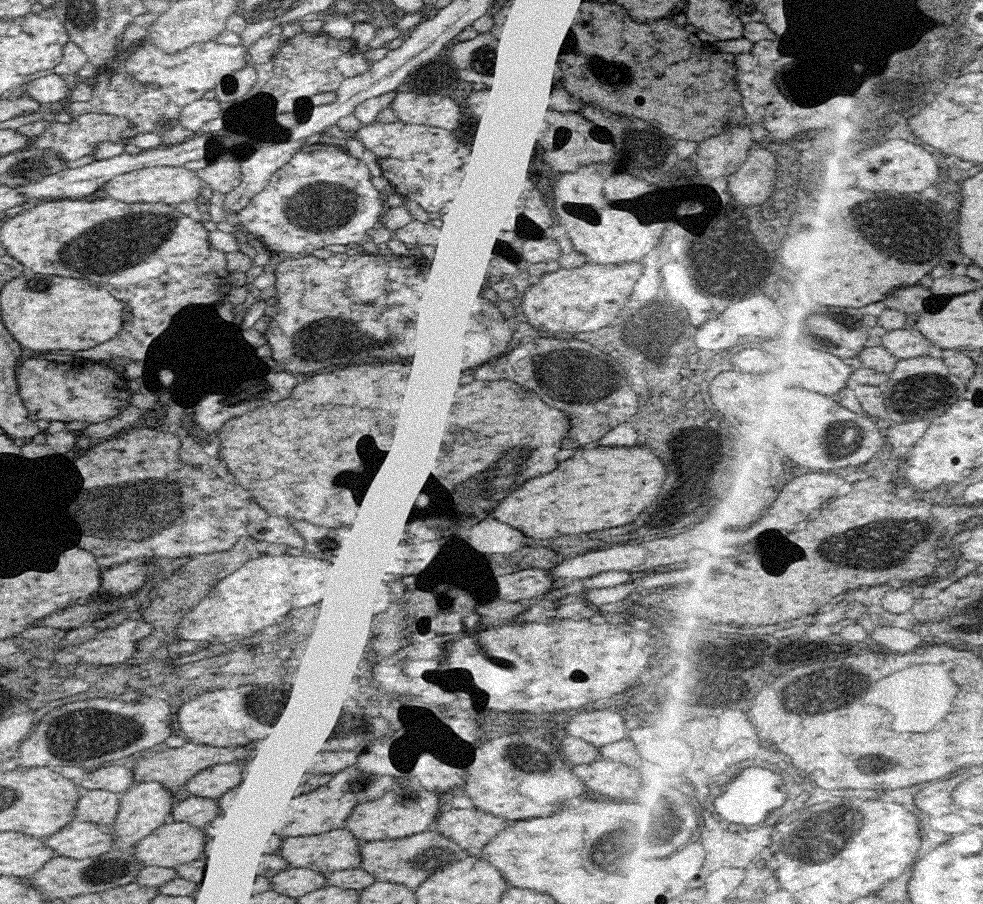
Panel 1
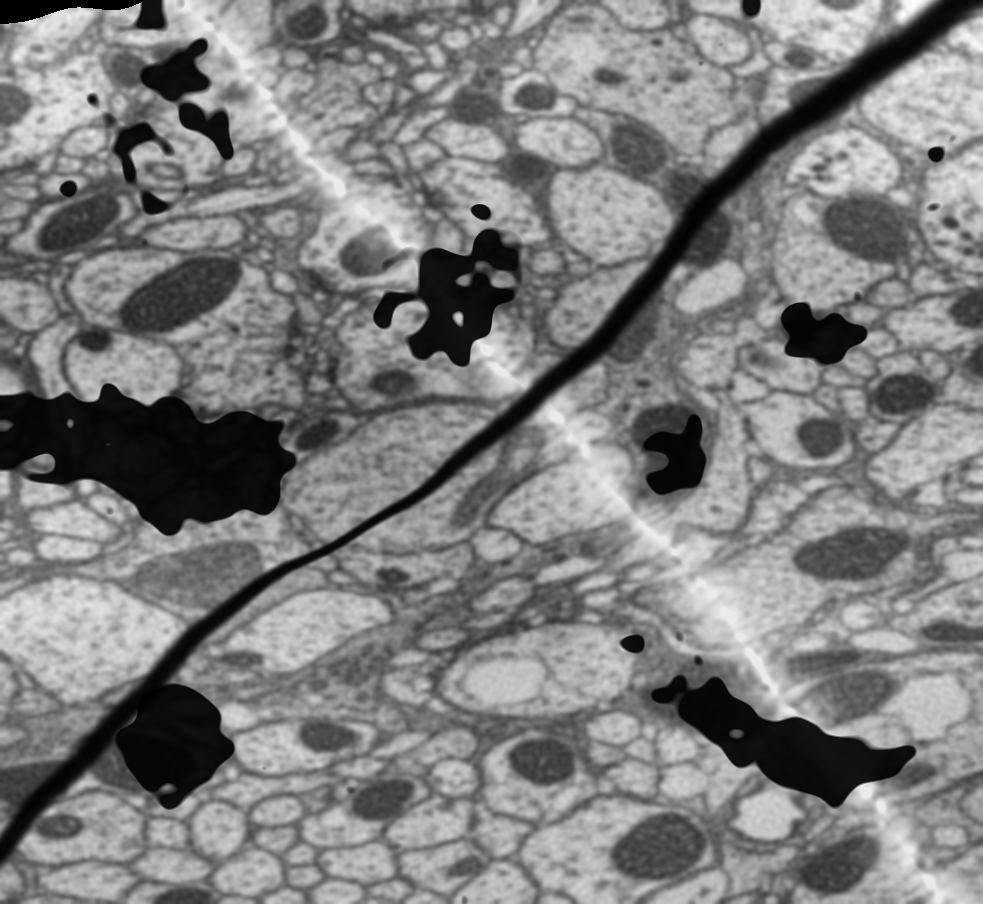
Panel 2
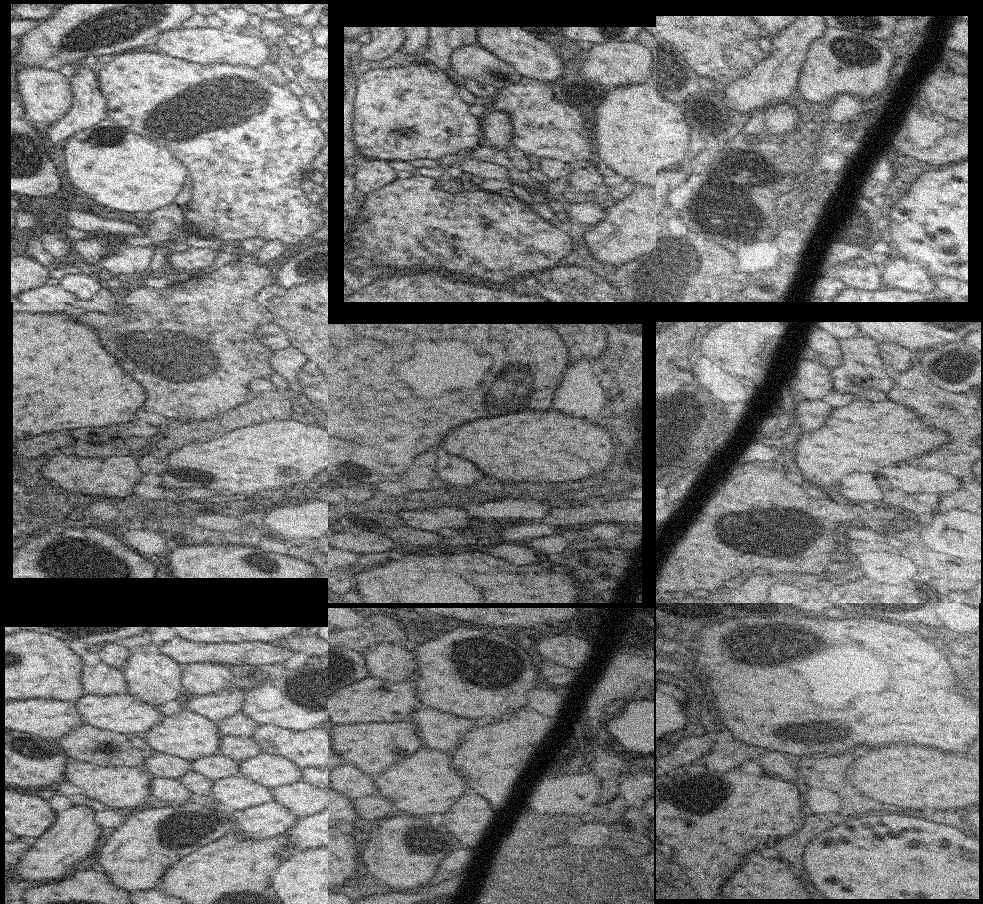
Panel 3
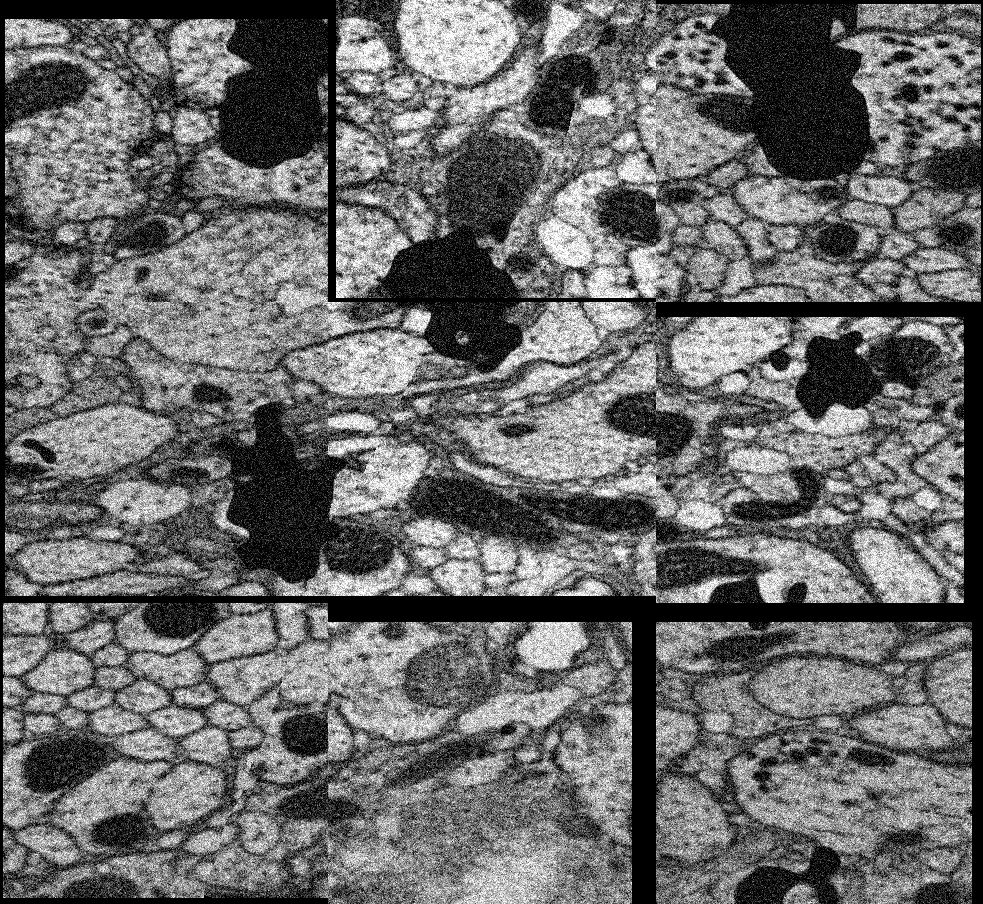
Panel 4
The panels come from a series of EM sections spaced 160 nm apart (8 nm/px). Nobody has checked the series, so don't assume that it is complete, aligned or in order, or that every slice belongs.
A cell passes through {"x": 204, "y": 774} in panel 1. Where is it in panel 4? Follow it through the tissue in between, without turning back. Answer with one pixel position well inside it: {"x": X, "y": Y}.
{"x": 67, "y": 615}

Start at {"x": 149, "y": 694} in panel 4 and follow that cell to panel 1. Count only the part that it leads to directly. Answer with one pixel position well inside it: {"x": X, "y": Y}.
{"x": 298, "y": 882}

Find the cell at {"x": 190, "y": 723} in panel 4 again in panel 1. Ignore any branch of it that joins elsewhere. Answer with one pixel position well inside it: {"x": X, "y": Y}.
{"x": 329, "y": 902}

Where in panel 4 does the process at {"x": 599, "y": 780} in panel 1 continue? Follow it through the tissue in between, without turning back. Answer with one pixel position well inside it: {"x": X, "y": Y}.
{"x": 463, "y": 580}

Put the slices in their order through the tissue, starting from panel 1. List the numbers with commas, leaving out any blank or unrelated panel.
1, 2, 3, 4

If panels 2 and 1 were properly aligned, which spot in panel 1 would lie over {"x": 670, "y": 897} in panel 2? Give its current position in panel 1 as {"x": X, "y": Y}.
{"x": 658, "y": 863}

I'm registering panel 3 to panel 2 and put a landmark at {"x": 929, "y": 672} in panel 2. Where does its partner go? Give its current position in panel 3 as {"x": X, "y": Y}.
{"x": 836, "y": 640}

